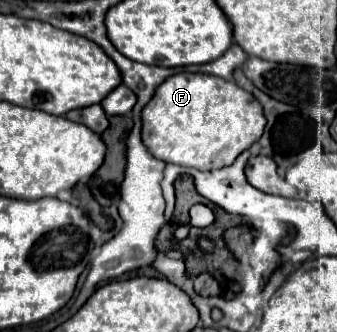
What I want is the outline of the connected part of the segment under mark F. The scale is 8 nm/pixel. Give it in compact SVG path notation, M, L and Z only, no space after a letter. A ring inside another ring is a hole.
M184 71L160 83L154 97L142 109L142 143L164 163L196 169L220 169L234 163L244 149L256 143L264 125L266 119L260 103L234 81Z

